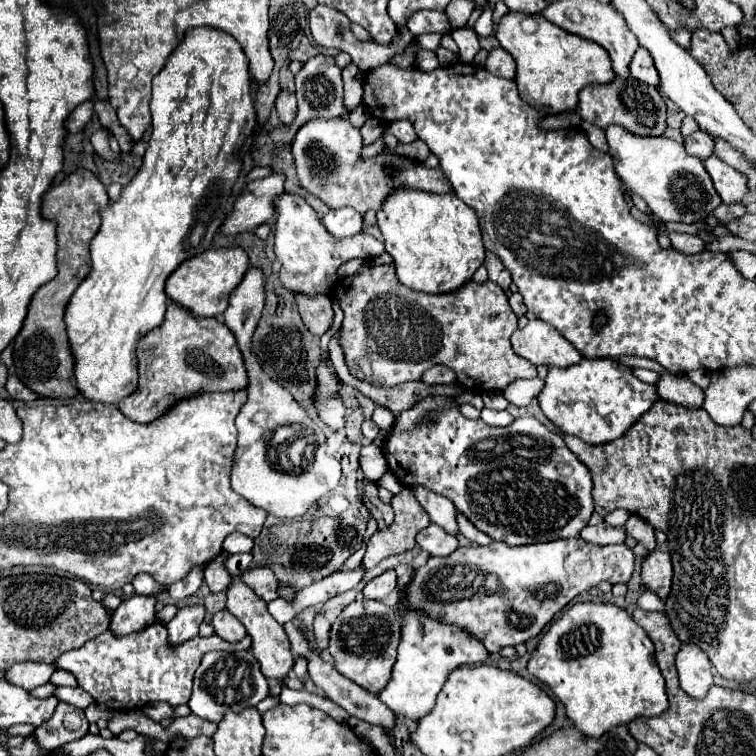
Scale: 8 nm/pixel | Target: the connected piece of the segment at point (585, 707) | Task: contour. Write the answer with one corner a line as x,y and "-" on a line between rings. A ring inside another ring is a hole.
576,603
564,611
540,639
532,659
528,661
528,671
550,687
554,697
564,703
566,717
586,737
602,737
618,725
628,725
636,717
656,717
668,707
664,677
654,661
654,645
650,637
624,609
616,605

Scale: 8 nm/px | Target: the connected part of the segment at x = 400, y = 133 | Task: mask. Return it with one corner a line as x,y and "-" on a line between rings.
394,121
394,123
388,123
386,127
388,133
392,133
400,143
412,143
416,141
416,133
414,133
414,127
408,123
408,121

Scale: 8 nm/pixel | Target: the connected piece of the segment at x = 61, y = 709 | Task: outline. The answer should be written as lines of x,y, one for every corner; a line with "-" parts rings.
58,701
56,713
34,731
34,737
44,751
46,749
56,751
58,747
76,741
86,733
88,733
88,721
84,713
74,705

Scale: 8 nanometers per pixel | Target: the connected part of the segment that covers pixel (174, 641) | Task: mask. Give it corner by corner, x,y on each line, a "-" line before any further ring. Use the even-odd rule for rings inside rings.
192,605
178,609
176,617
166,625
170,645
180,645
198,635
198,627
204,621
204,605

